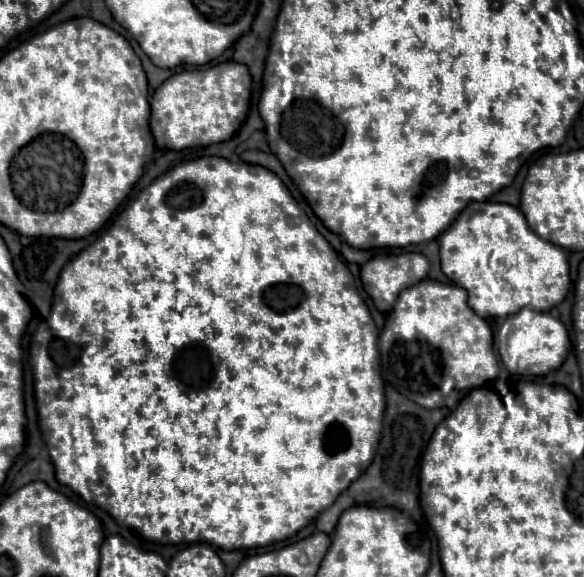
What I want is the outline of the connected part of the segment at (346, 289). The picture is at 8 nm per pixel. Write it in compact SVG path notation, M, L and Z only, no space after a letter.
M203 156L175 166L155 180L89 248L67 262L59 274L47 323L55 337L75 342L75 352L83 344L81 358L77 354L75 362L61 364L54 362L43 346L35 347L32 352L39 424L55 464L57 480L77 492L85 502L97 504L103 510L107 508L117 522L137 530L151 542L207 542L221 550L239 550L287 540L305 528L321 510L329 508L367 470L375 456L385 410L377 326L353 286L349 268L315 230L275 172L257 164L233 164L219 156Z

